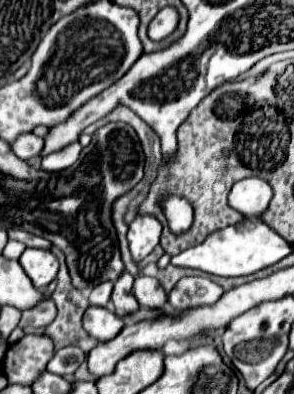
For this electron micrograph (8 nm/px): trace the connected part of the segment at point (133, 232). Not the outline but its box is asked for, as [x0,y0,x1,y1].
[127,214,161,264]

